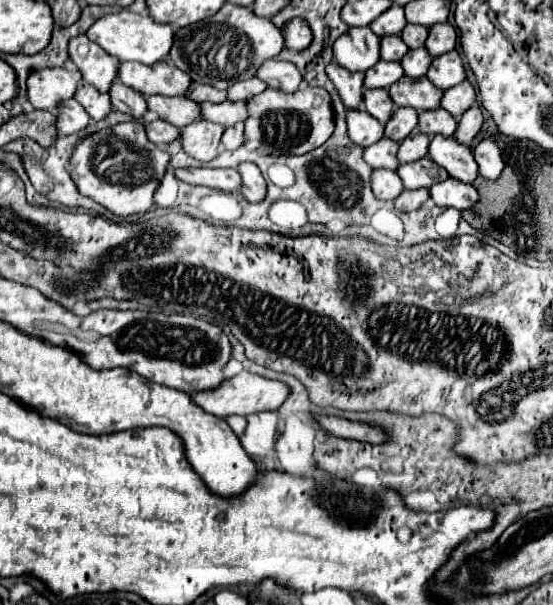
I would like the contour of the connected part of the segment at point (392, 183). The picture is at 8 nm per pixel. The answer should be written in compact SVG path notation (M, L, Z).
M380 168L380 170L374 170L372 174L372 190L380 200L394 200L402 194L404 184L398 172L388 172Z

